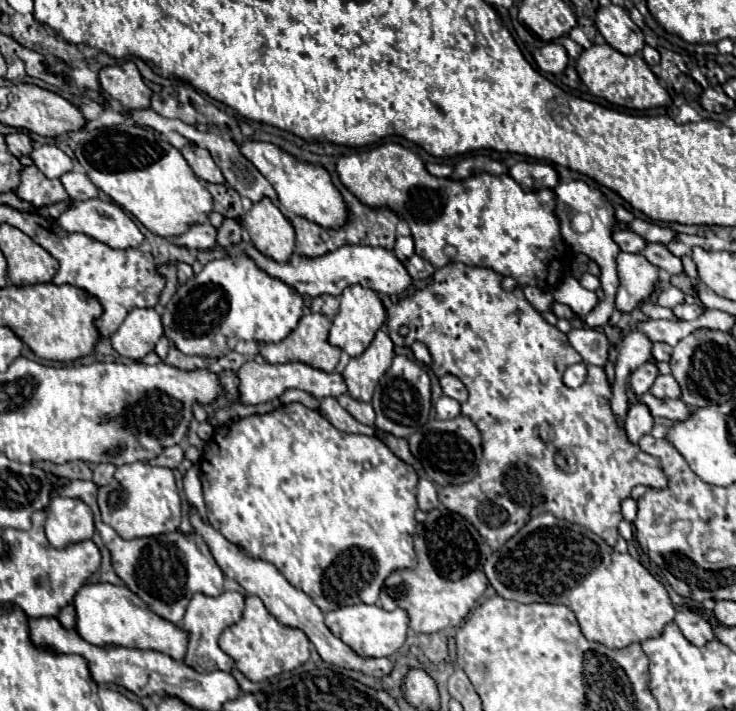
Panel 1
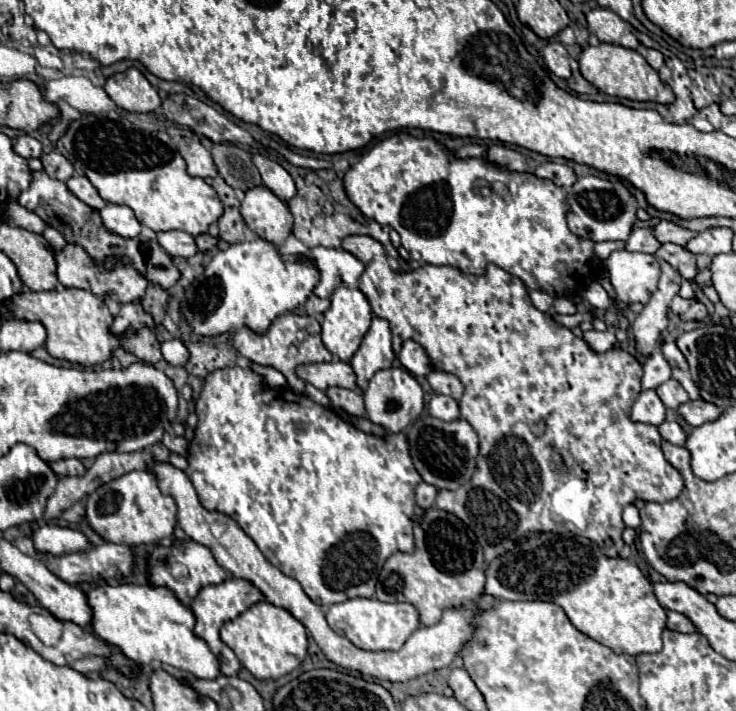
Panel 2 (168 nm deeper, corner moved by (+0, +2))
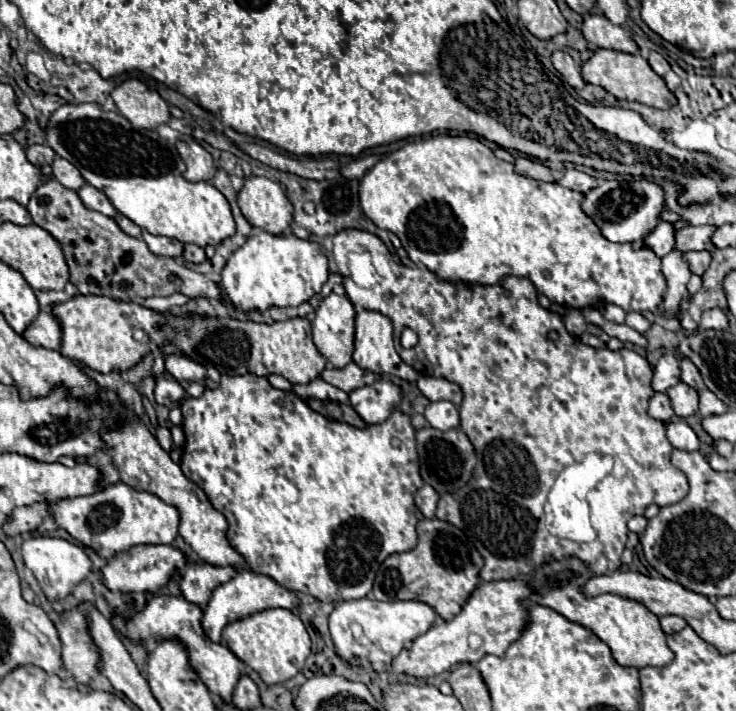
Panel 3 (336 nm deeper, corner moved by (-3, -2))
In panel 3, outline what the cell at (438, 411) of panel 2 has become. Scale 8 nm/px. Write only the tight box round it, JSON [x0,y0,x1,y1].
[424,400,460,430]

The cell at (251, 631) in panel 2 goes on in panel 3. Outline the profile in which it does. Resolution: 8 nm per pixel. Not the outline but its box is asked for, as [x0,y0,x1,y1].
[222,608,310,684]

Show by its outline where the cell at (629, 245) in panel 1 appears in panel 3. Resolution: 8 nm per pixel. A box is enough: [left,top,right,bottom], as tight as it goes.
[644,222,674,258]

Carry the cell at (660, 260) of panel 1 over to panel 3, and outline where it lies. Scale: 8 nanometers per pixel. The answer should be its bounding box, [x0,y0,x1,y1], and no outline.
[684,252,710,276]

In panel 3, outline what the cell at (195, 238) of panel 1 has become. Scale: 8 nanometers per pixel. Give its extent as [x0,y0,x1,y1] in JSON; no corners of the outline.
[142,232,184,258]

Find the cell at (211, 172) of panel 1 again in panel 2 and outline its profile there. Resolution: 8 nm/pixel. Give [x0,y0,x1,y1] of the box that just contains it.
[179,138,217,178]

